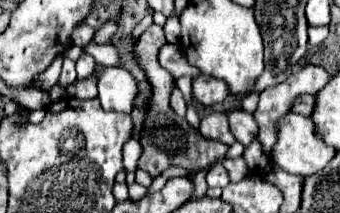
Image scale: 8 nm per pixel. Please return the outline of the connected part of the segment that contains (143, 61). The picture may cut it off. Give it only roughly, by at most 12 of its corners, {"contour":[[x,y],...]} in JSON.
{"contour":[[163,28],[139,38],[139,64],[153,84],[139,168],[197,174],[225,160],[227,146],[199,136],[169,108],[171,74],[157,62]]}

